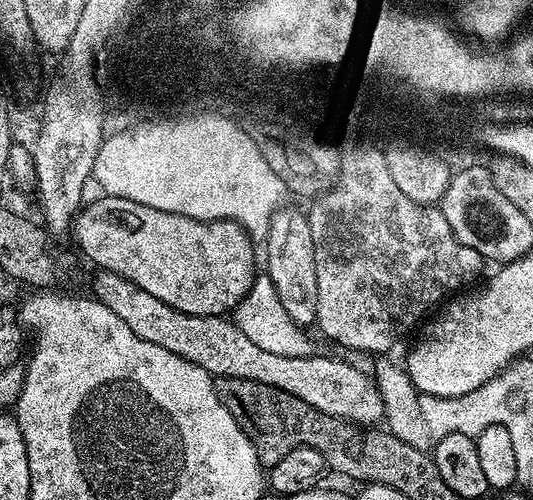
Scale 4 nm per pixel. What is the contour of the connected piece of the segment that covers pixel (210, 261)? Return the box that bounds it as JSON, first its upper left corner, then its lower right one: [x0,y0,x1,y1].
[74,195,258,316]

